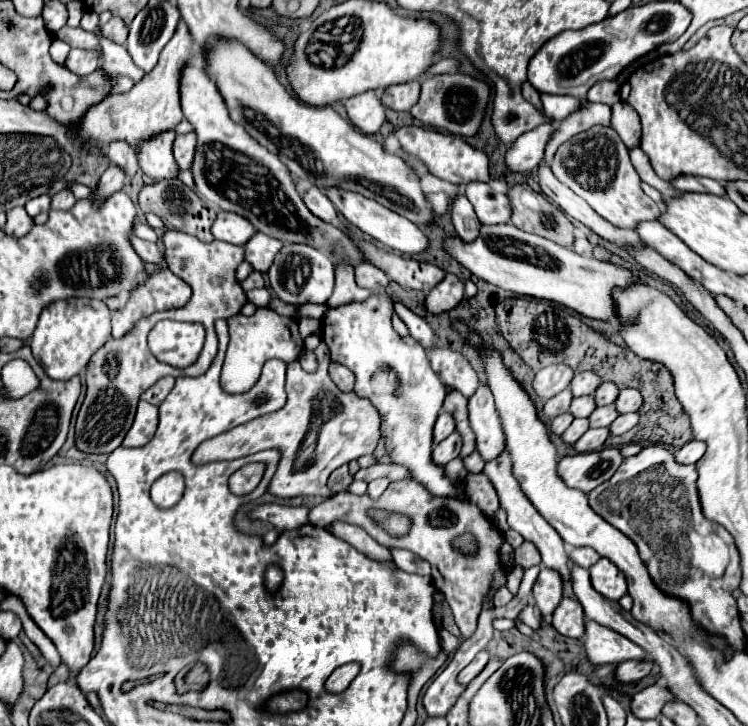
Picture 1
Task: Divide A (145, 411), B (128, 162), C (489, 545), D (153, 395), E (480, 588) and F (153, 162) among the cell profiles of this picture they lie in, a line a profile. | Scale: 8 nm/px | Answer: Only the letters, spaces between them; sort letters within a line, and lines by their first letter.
A
B
C E
D
F

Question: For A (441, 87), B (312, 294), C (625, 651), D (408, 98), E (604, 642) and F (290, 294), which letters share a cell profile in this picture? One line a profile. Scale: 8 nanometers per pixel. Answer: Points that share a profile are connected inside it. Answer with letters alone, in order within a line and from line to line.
A
B F
C E
D

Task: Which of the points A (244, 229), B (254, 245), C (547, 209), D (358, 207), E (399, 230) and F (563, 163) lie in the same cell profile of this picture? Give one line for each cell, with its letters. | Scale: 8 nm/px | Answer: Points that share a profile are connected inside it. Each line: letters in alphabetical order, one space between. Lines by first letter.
A
B
C
D E
F

